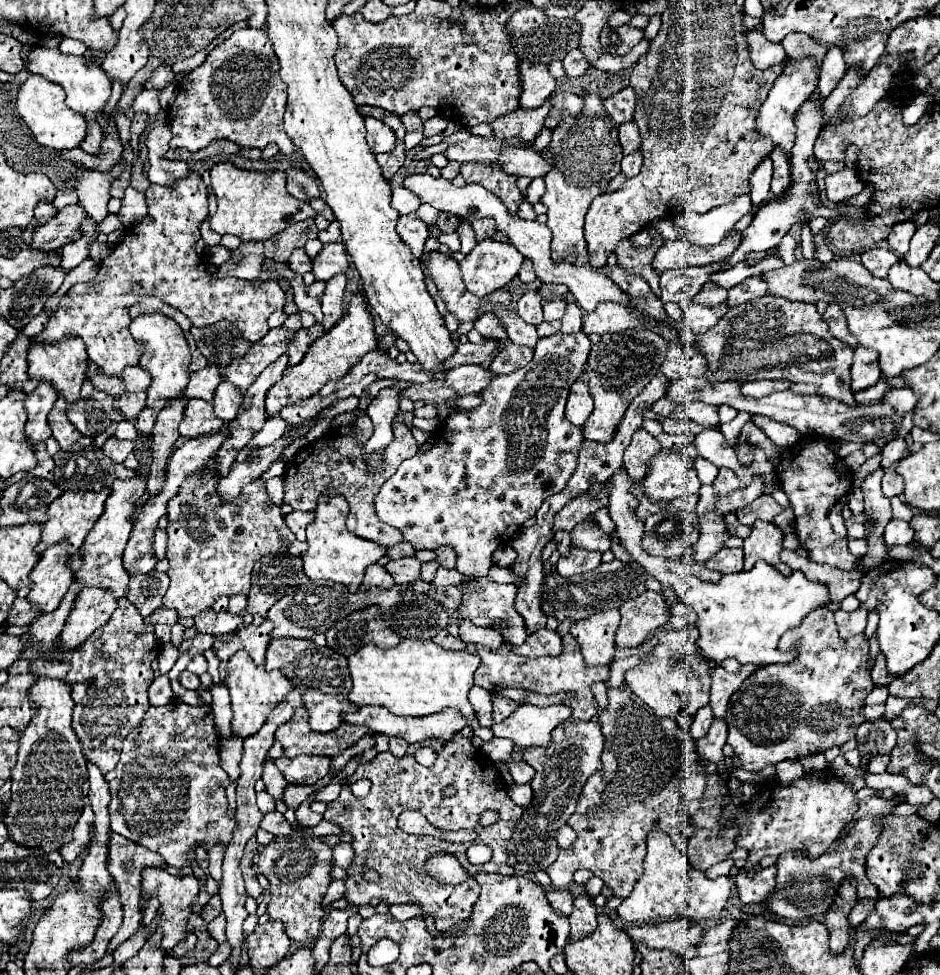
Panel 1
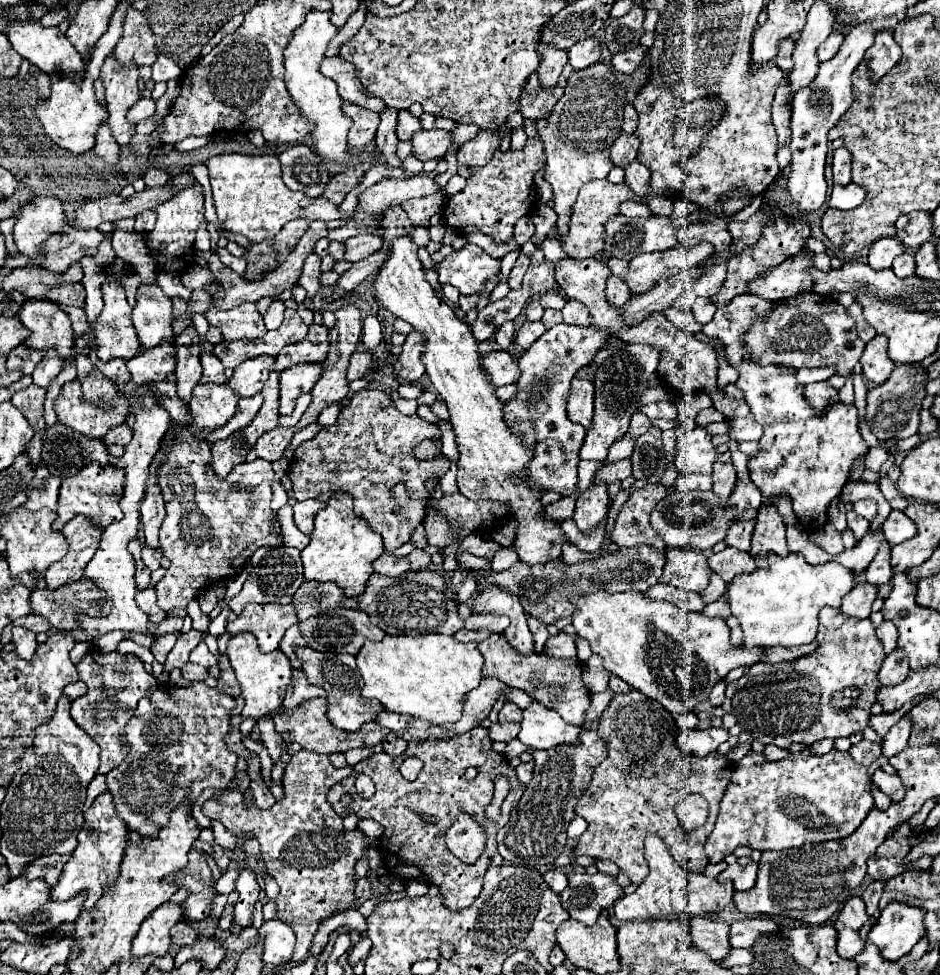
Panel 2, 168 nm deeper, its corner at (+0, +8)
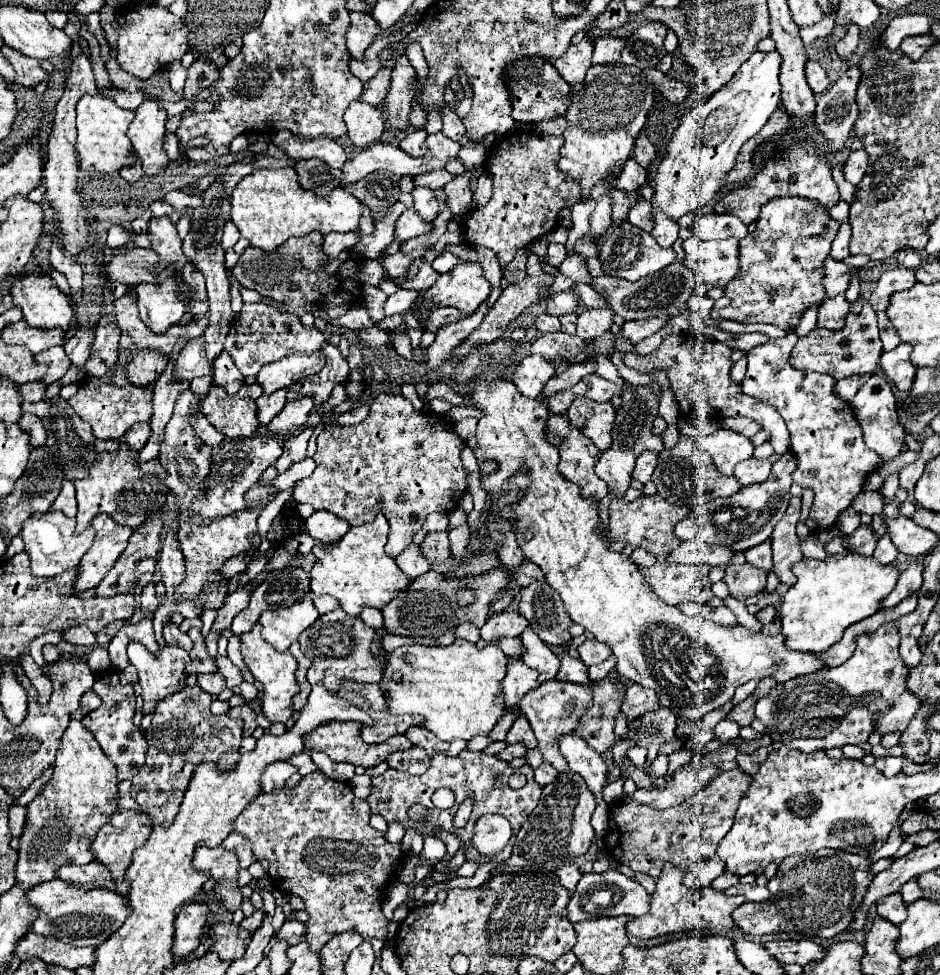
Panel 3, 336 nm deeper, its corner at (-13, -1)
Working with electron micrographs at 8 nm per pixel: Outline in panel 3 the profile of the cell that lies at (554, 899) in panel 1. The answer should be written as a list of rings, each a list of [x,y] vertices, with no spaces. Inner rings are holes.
[[[566,863],[564,867],[558,869],[558,877],[560,877],[560,883],[562,883],[570,893],[574,893],[576,883],[580,881],[582,873],[580,873],[580,869],[578,869],[576,863]]]

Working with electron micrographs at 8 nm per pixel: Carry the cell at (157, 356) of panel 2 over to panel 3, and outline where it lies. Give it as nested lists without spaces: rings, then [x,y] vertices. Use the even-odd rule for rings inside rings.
[[[202,337],[190,339],[186,347],[180,351],[178,363],[174,367],[176,379],[192,381],[194,377],[202,377],[210,373],[212,373],[212,363],[208,361],[206,351],[204,351],[204,339]]]

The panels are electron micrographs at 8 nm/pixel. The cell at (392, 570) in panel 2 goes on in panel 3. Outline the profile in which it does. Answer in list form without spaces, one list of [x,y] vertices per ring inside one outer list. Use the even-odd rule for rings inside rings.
[[[410,543],[410,545],[396,557],[396,563],[398,563],[398,567],[400,567],[410,579],[416,579],[416,577],[424,575],[426,571],[430,571],[430,565],[428,565],[426,557],[422,555],[420,545],[416,545],[416,543]]]

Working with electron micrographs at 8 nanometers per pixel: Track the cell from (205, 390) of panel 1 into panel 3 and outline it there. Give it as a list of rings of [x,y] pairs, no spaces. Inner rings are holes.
[[[222,351],[216,359],[214,359],[214,381],[216,385],[224,387],[230,395],[238,393],[238,389],[244,385],[244,375],[238,371],[238,367],[232,363],[232,357]]]

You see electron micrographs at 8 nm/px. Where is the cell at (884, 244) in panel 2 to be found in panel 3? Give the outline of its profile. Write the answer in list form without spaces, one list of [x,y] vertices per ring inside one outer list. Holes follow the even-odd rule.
[[[904,249],[904,251],[898,251],[896,253],[896,259],[898,259],[898,265],[900,267],[906,267],[906,269],[918,269],[920,267],[920,255],[912,249]]]

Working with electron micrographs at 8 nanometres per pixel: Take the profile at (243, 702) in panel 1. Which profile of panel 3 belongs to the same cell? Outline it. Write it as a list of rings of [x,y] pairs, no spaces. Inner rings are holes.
[[[256,623],[248,633],[242,633],[240,635],[240,651],[242,651],[242,657],[244,657],[244,663],[246,667],[250,669],[250,673],[256,677],[256,681],[260,681],[264,685],[264,697],[262,697],[262,713],[268,717],[268,721],[280,721],[280,723],[286,723],[292,713],[294,713],[294,707],[292,707],[292,699],[294,695],[300,693],[300,685],[294,677],[294,671],[296,671],[296,659],[284,651],[276,651],[270,643],[266,643],[260,635],[260,623]]]

